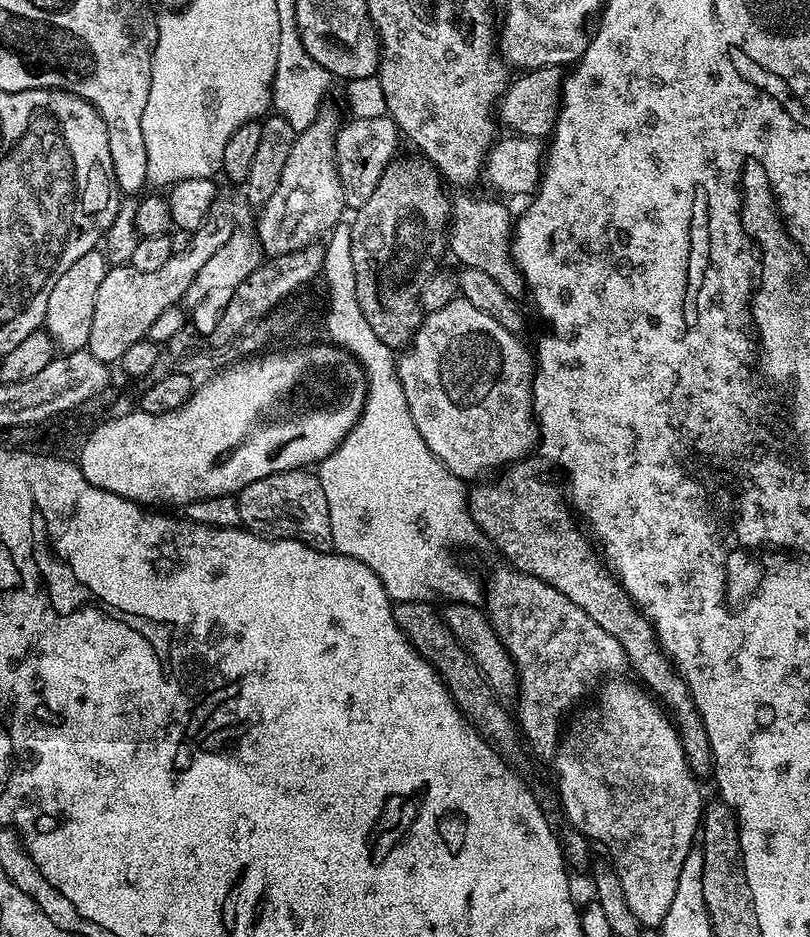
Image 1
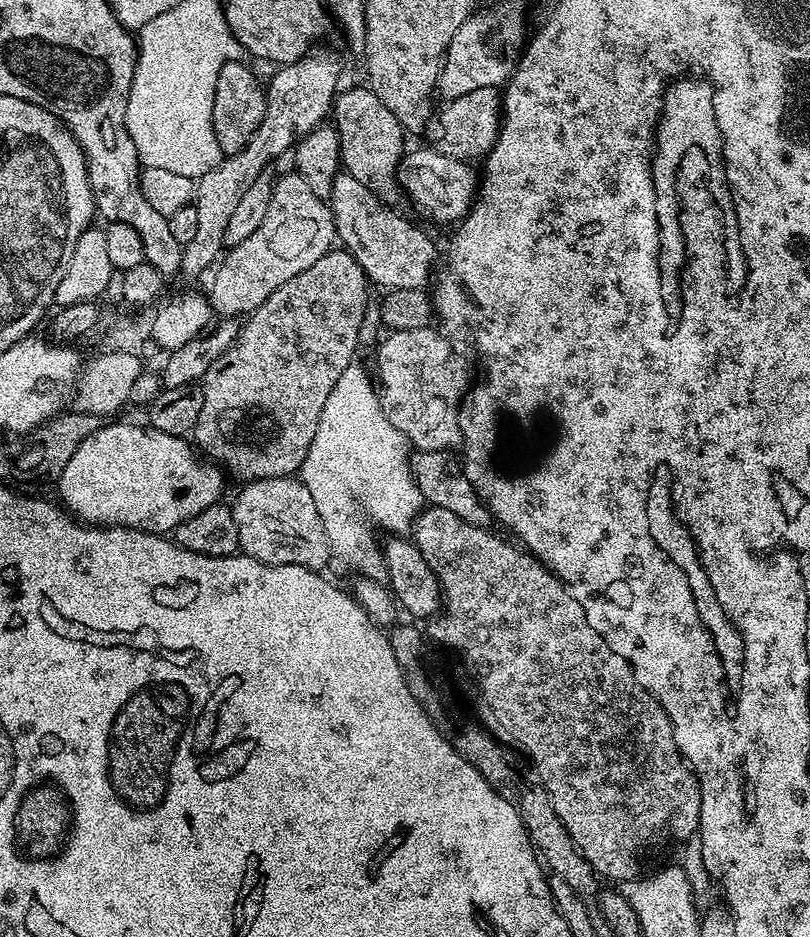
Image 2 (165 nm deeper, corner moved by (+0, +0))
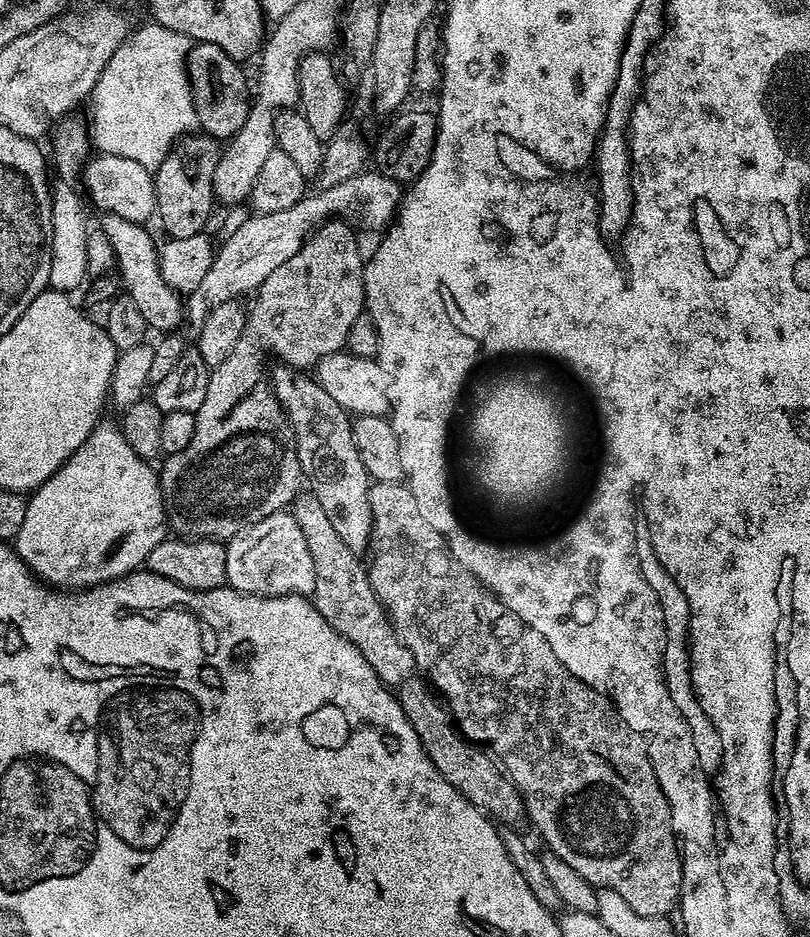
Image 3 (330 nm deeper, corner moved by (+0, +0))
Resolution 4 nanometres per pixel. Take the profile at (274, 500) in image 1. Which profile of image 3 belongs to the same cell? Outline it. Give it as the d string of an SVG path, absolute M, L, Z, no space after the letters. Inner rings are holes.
M291 511L275 512L240 529L224 549L227 587L251 596L306 596L314 590L314 562Z

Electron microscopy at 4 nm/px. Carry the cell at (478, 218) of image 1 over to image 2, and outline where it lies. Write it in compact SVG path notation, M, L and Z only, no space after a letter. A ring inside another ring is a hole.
M371 87L341 91L334 101L334 127L340 135L340 158L343 171L348 172L362 186L366 186L385 201L392 202L398 196L400 161L406 155L404 148L405 128L398 118L381 102Z

